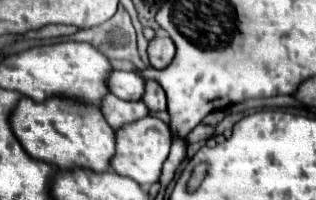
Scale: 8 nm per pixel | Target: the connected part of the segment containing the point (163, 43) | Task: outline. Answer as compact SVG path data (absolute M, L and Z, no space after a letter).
M158 35L154 41L150 41L148 57L150 57L150 65L154 69L168 67L172 57L174 57L174 43L172 43L172 39L166 37L166 35Z

